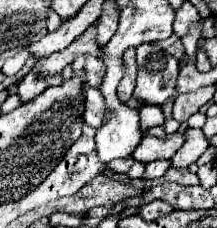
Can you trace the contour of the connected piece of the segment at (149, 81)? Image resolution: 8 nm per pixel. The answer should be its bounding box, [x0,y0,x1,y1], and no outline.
[135,43,179,105]

